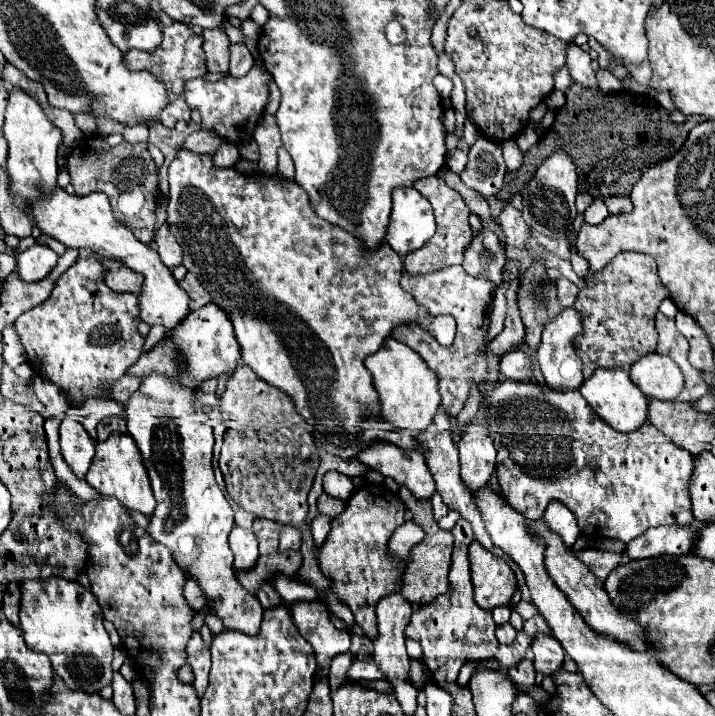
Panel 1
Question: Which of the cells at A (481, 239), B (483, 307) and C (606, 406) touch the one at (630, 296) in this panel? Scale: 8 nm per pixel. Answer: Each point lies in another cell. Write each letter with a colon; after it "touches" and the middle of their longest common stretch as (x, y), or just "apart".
A: apart
B: apart
C: touches (606, 368)

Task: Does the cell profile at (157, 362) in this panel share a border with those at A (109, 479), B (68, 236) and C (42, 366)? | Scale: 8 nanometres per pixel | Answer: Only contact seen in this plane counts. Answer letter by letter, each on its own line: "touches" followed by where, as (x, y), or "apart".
A: apart
B: touches (179, 323)
C: touches (133, 363)

